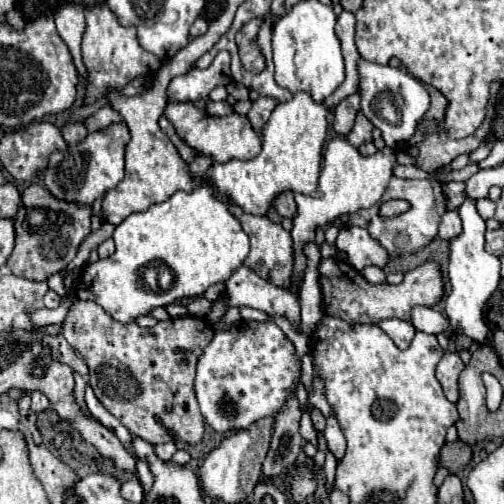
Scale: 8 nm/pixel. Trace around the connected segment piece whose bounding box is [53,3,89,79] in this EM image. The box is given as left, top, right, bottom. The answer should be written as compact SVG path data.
M63 3L55 9L55 25L57 25L57 33L59 37L65 41L65 45L69 47L69 53L73 57L73 63L79 71L79 75L83 79L89 77L89 71L81 59L81 37L85 31L85 15L83 15L83 7L81 5L73 5L73 3Z

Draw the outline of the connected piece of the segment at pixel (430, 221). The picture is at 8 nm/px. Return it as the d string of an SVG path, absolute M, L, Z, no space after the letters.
M393 177L389 181L389 187L387 187L381 203L385 203L389 199L407 199L411 203L411 209L407 213L401 213L399 217L381 219L377 213L373 213L373 207L371 207L371 209L363 209L359 213L341 217L343 225L365 227L371 233L371 237L377 239L383 249L387 249L387 253L391 257L419 253L423 247L427 247L437 237L441 212L446 211L446 199L443 194L442 183L428 179L399 179L399 177Z

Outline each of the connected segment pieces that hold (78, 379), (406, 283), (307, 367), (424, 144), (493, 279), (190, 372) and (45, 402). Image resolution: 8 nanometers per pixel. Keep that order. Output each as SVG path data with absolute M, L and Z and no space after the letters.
M75 373L75 399L77 399L77 403L81 405L81 411L83 411L85 415L89 415L89 411L85 409L85 401L83 401L85 387L87 387L87 381L85 381L85 379L83 379L79 373Z
M329 257L321 261L319 265L319 277L321 277L321 289L323 289L323 303L325 303L325 313L339 317L347 323L377 323L381 319L389 317L399 317L399 319L409 319L409 309L413 305L425 305L433 307L435 303L441 301L443 297L443 275L441 275L441 265L437 261L427 261L419 265L417 269L405 273L403 283L399 285L371 285L359 271L355 271L349 263Z
M309 353L301 359L301 377L303 377L303 383L309 391L311 389L311 379L313 379L313 359L311 359Z
M427 87L431 97L431 107L425 113L421 121L421 129L409 139L409 151L417 159L419 167L425 171L435 171L445 163L451 163L459 155L467 155L475 151L483 143L483 135L479 137L465 137L465 139L449 139L443 127L445 119L445 97L433 89Z
M465 199L459 207L459 217L463 221L463 229L449 241L449 281L451 293L447 297L447 315L451 321L451 329L459 335L467 335L473 341L487 343L493 347L493 337L489 327L483 321L483 305L493 295L501 279L501 261L497 255L489 255L485 251L485 221L475 209L473 199Z
M75 299L61 325L61 333L83 355L95 397L131 435L153 445L167 441L199 443L203 439L205 419L195 399L193 381L197 361L215 335L209 321L187 315L159 321L151 329L137 323L123 327L97 303Z
M41 391L31 393L31 411L47 411L49 409L49 399Z

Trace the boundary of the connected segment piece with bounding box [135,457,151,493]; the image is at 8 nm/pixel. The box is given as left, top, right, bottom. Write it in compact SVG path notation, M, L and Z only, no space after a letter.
M135 457L135 461L137 461L137 475L139 475L139 479L141 479L143 487L145 487L145 493L147 493L147 487L151 487L151 471L149 471L149 467L147 467L147 463L143 459Z

